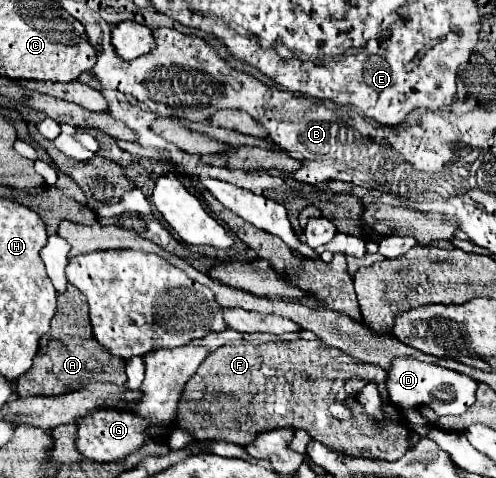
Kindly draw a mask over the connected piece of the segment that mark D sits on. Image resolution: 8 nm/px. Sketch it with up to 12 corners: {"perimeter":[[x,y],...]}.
{"perimeter":[[397,358],[385,388],[399,410],[461,414],[479,382],[417,358]]}

